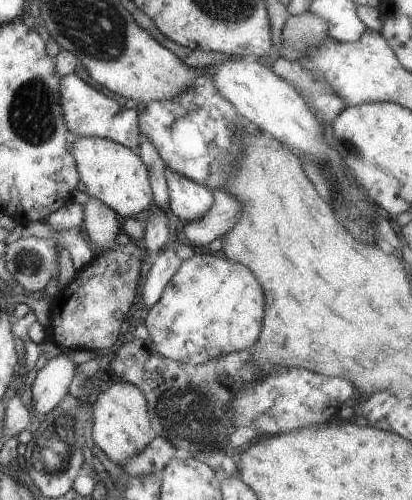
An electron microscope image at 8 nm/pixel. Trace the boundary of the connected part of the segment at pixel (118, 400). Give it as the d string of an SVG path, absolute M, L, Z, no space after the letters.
M129 382L112 383L94 401L89 420L92 421L92 441L117 465L123 465L129 458L141 453L151 441L154 433L149 419L146 399L143 392Z

